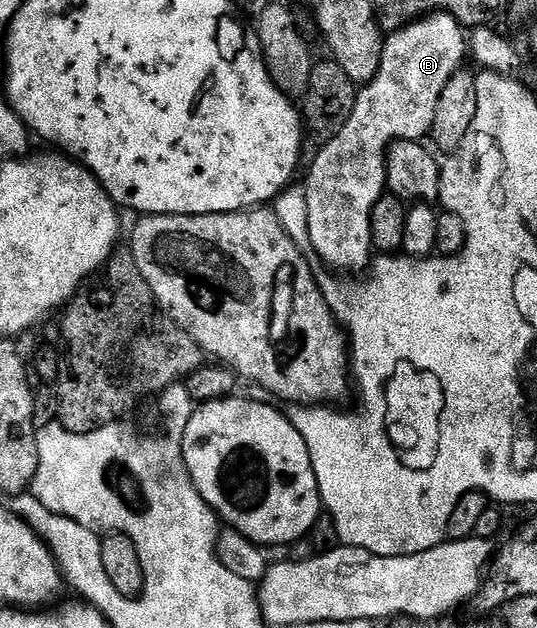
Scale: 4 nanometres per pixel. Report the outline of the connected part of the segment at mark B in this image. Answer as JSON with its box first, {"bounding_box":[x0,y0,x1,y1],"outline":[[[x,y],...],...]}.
{"bounding_box":[303,17,467,273],"outline":[[[433,17],[394,34],[392,39],[393,44],[390,47],[388,44],[384,52],[381,72],[360,92],[359,99],[363,110],[360,112],[359,126],[356,128],[357,140],[334,163],[327,164],[321,172],[311,172],[309,188],[305,187],[303,191],[306,197],[312,254],[321,258],[326,263],[326,268],[337,273],[361,271],[365,266],[366,270],[370,266],[375,255],[373,216],[377,214],[378,207],[387,195],[389,146],[392,143],[417,143],[424,135],[426,138],[432,132],[437,110],[446,98],[445,90],[448,89],[453,74],[460,69],[461,62],[467,59],[467,35],[456,19]]]}

